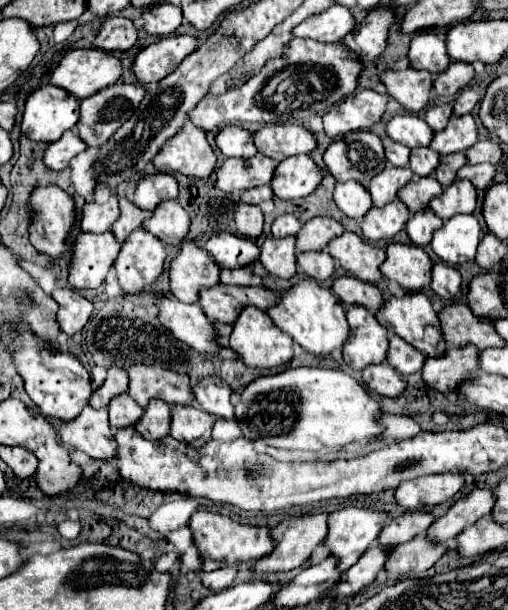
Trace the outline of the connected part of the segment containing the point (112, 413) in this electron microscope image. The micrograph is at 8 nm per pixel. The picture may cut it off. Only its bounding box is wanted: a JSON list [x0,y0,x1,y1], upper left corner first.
[109,393,143,429]

